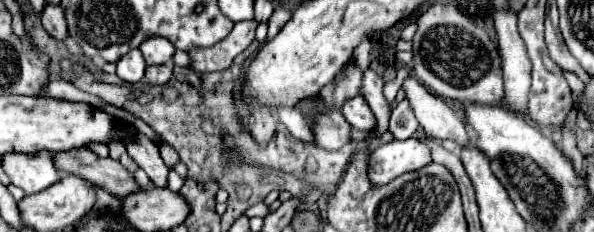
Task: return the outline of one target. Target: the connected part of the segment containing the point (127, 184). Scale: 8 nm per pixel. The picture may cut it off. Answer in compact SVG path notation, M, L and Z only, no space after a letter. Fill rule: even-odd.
M74 148L56 154L56 168L60 174L76 174L90 184L104 186L112 190L112 194L120 194L122 198L140 192L136 178L116 160L100 158L88 148Z

